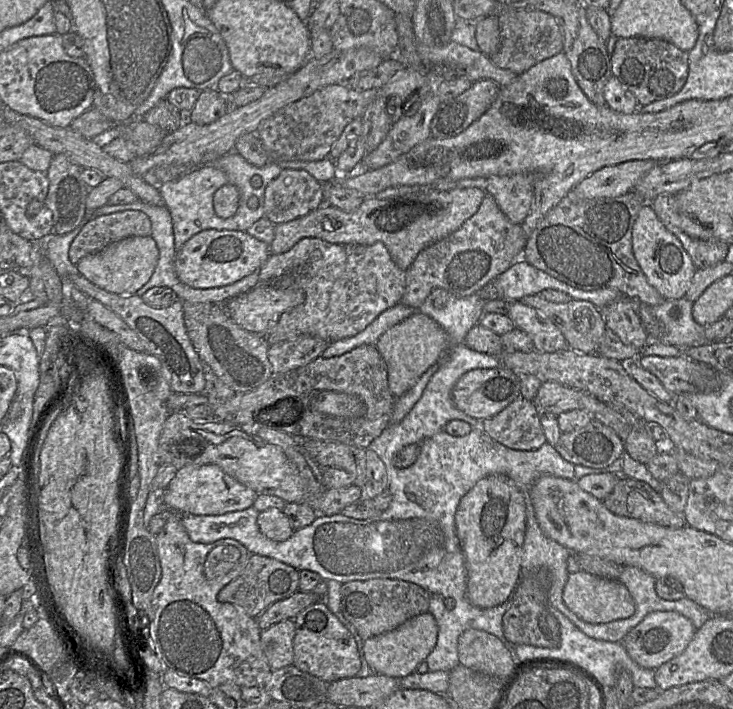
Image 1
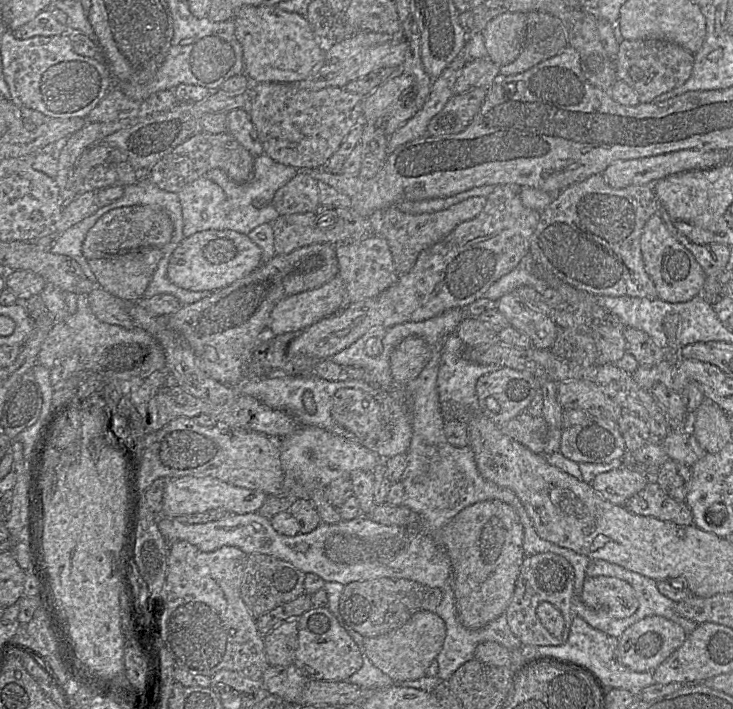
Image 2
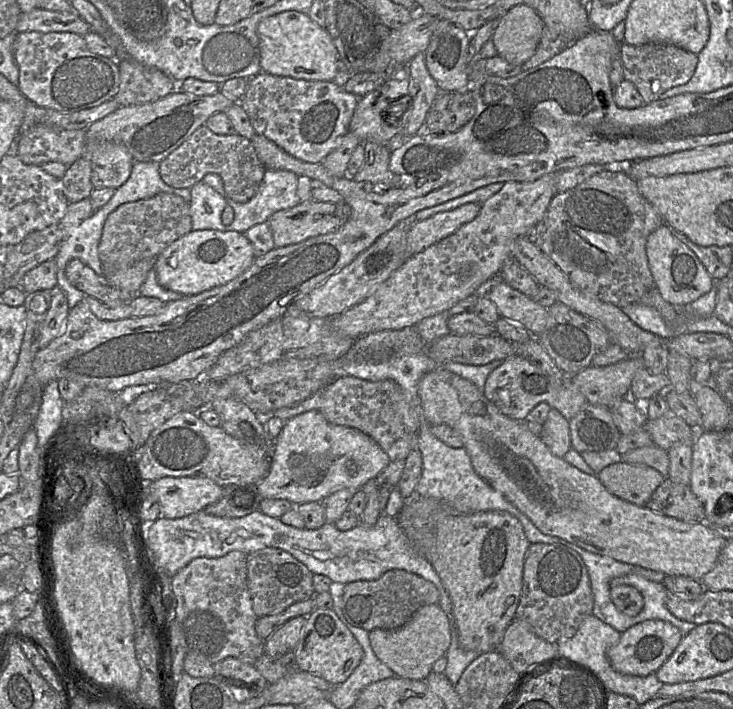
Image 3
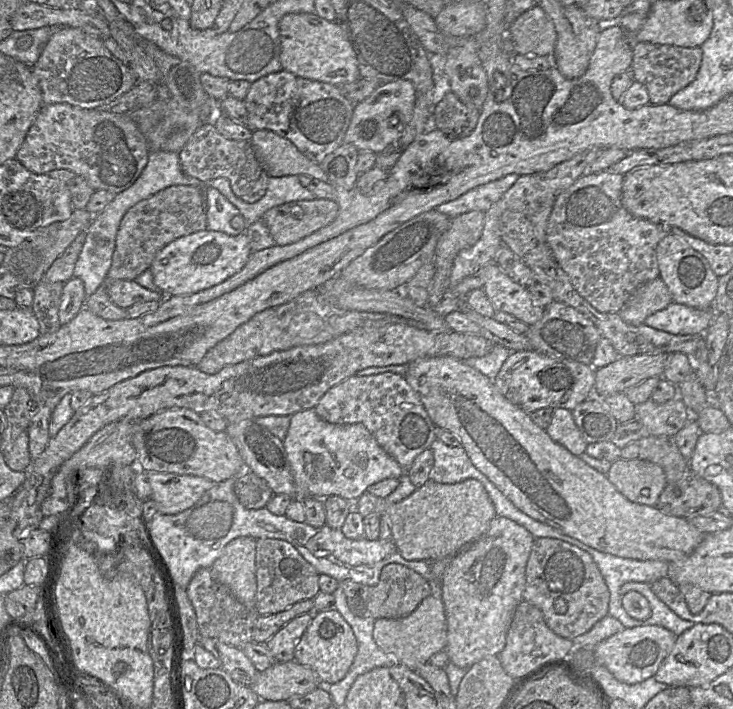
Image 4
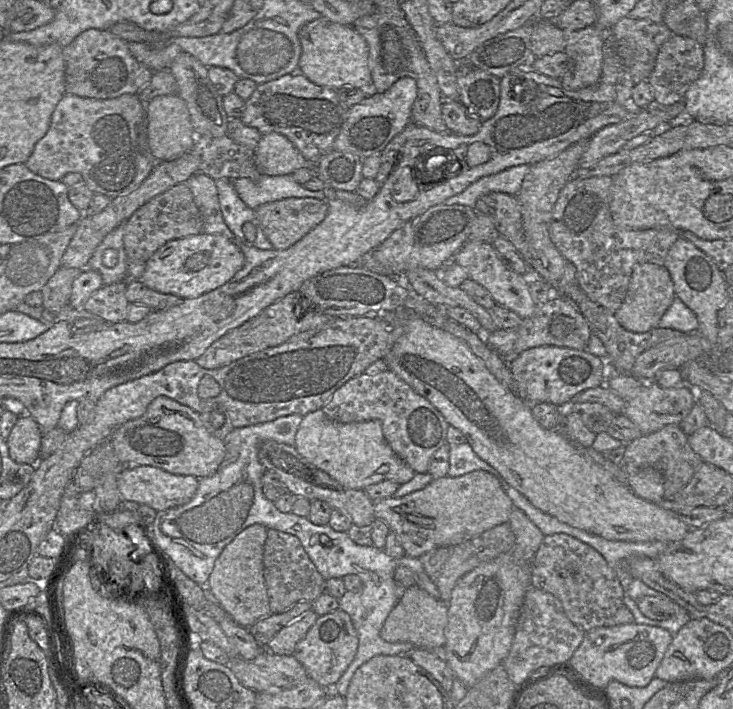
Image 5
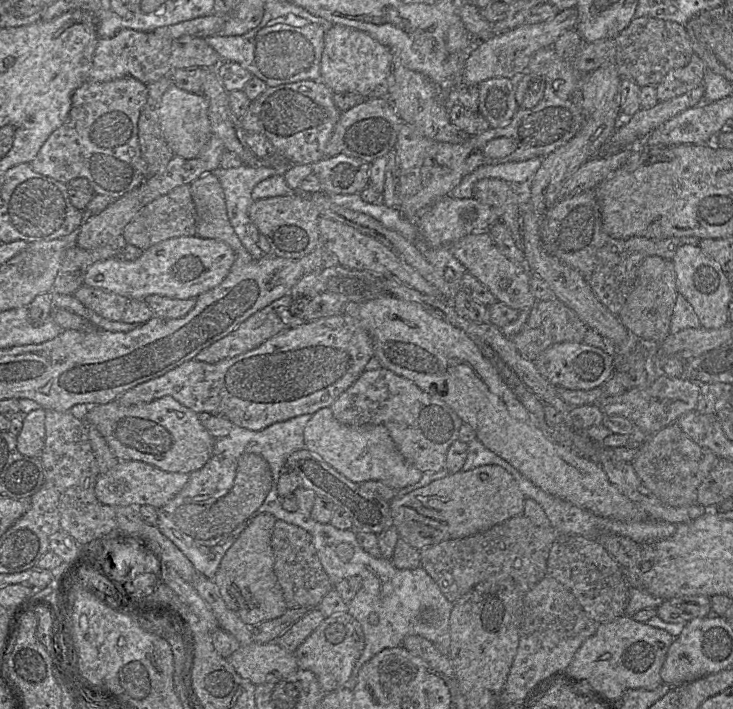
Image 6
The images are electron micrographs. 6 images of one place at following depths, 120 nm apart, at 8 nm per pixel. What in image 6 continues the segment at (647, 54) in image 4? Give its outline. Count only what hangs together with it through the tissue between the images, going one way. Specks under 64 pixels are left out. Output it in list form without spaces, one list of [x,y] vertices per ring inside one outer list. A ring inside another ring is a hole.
[[[694,53],[685,66],[670,70],[655,86],[658,101],[680,96],[702,84],[706,71],[704,61]]]

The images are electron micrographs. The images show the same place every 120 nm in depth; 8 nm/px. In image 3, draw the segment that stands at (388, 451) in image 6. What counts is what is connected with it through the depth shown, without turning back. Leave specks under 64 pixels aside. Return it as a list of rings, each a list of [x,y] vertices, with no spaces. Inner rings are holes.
[[[310,410],[285,421],[275,439],[270,470],[257,483],[257,487],[263,499],[286,499],[293,505],[321,502],[341,489],[360,490],[369,480],[375,479],[390,461],[388,455],[370,436],[355,428],[333,424],[320,411]]]

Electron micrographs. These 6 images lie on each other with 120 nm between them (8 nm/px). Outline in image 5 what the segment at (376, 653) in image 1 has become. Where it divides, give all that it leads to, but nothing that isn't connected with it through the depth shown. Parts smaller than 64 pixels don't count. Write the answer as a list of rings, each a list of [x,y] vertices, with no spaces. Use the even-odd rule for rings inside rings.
[[[412,586],[406,589],[400,601],[388,614],[380,636],[386,642],[409,642],[415,648],[431,650],[445,645],[447,620],[447,603],[434,598],[418,586]]]

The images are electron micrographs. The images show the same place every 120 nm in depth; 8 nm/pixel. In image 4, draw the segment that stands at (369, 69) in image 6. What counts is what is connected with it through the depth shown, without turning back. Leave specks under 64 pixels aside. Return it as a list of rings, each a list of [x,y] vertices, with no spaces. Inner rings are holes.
[[[310,13],[287,14],[279,22],[282,70],[313,81],[336,86],[360,78],[355,51],[343,29],[335,22]]]

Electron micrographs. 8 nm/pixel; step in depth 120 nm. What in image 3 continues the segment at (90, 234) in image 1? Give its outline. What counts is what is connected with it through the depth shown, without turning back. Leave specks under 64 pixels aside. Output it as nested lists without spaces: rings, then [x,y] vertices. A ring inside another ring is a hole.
[[[159,193],[149,199],[122,204],[108,215],[103,225],[98,244],[98,254],[102,263],[103,273],[114,273],[143,259],[156,258],[170,244],[191,231],[190,205],[180,196]]]

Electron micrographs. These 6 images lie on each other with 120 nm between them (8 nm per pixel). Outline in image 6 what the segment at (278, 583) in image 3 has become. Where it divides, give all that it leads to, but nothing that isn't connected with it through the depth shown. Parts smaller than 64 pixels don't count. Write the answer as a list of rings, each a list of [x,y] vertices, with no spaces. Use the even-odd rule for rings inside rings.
[[[277,520],[272,531],[274,572],[288,609],[317,608],[333,585],[324,571],[315,549],[313,538],[303,528]]]

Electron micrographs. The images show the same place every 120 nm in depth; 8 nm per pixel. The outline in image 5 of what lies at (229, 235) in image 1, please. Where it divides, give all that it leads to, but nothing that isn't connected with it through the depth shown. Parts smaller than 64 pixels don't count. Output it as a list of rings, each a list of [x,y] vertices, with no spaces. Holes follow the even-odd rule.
[[[200,233],[166,242],[146,261],[145,271],[137,280],[157,292],[189,299],[222,286],[242,268],[244,263],[245,256],[242,250],[232,241],[221,235]]]

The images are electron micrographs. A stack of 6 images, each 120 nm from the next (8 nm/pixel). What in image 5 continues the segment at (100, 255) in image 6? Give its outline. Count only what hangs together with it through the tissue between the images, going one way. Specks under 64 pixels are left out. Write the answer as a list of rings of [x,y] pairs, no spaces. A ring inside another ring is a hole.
[[[61,266],[40,290],[43,295],[42,306],[48,311],[58,314],[69,303],[72,284],[84,270]]]

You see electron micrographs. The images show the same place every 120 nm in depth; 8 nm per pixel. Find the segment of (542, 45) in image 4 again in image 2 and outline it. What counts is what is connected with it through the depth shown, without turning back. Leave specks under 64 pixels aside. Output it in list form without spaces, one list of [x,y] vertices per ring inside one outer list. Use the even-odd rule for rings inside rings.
[[[523,12],[504,13],[488,22],[481,32],[488,59],[503,66],[519,56],[525,36],[526,17]]]

